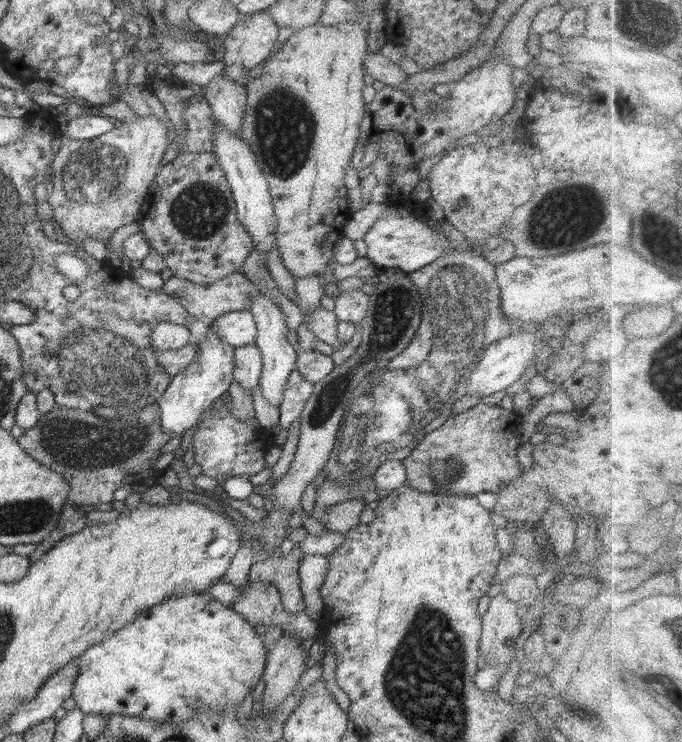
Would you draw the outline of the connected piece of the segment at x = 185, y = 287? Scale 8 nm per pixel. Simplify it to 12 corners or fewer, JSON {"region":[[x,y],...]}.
{"region":[[244,273],[212,284],[170,277],[161,288],[199,320],[246,311],[258,290]]}

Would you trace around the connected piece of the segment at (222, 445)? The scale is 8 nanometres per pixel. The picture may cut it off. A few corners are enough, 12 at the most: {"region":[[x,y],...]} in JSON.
{"region":[[228,397],[193,435],[194,460],[219,481],[264,466],[270,431],[235,418]]}

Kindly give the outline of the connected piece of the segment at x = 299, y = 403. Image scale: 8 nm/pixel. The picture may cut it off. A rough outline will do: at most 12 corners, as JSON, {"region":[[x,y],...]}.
{"region":[[292,370],[279,404],[280,428],[290,428],[313,393]]}

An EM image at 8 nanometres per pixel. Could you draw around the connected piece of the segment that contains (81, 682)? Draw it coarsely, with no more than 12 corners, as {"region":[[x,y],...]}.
{"region":[[208,592],[78,658],[86,714],[178,726],[238,707],[262,636]]}

